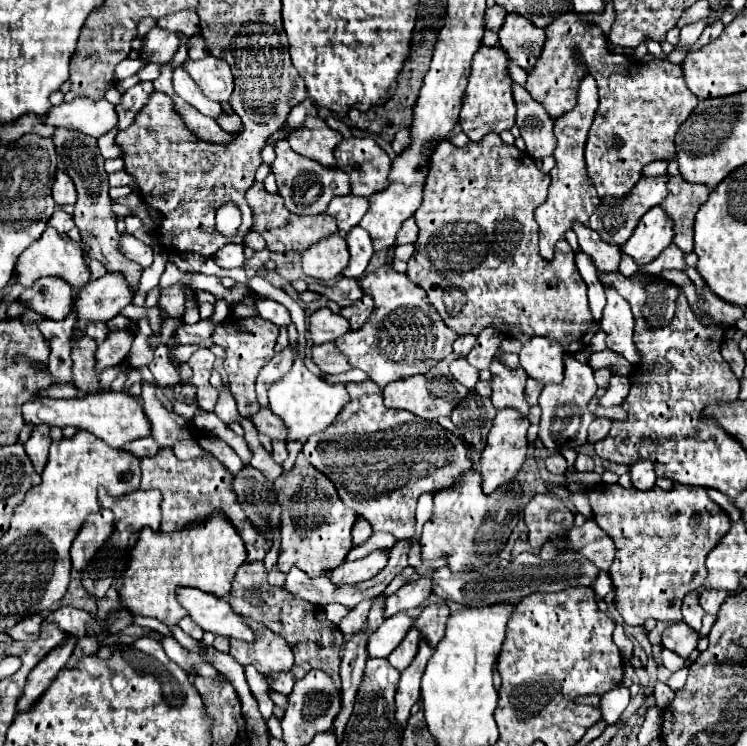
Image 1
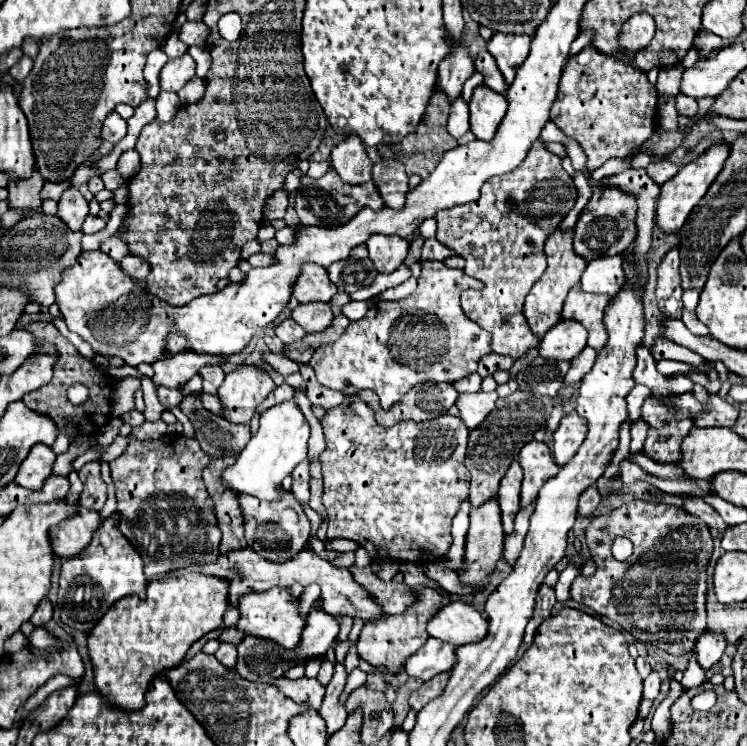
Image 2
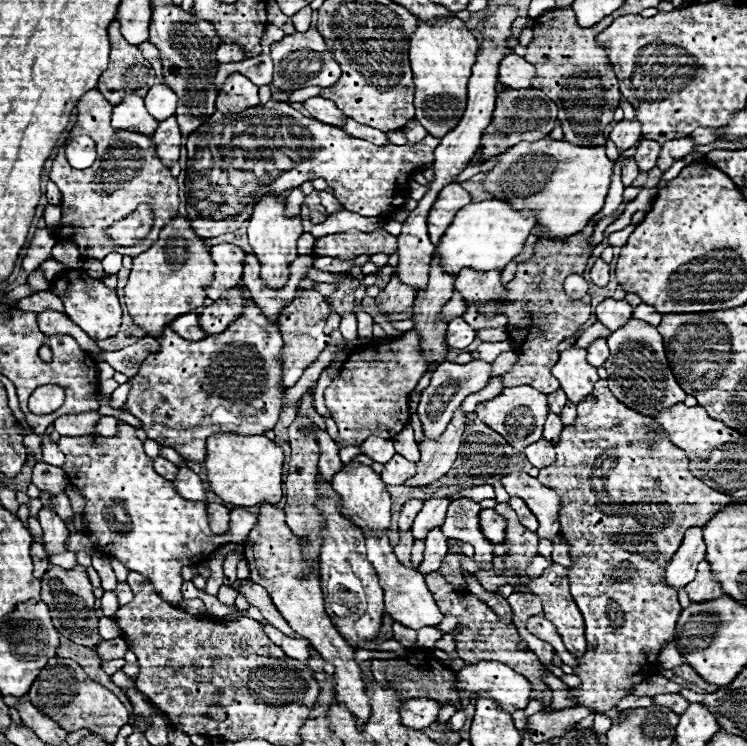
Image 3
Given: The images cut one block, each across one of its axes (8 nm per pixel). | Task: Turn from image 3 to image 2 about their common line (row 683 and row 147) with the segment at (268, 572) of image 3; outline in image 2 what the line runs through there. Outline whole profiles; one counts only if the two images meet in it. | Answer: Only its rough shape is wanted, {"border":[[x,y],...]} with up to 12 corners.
{"border":[[356,134],[332,148],[330,162],[348,184],[372,178],[372,160]]}

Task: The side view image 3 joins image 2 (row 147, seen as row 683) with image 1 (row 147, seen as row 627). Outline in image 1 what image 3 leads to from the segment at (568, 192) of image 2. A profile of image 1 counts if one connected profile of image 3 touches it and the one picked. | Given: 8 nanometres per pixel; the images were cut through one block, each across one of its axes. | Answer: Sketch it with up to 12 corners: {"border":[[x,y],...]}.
{"border":[[498,134],[434,150],[408,278],[456,334],[588,348],[550,174]]}

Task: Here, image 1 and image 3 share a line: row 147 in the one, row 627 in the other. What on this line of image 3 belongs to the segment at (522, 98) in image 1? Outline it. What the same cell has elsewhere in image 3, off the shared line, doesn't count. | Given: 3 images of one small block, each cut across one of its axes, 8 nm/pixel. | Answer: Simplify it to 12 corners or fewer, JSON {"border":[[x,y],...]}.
{"border":[[530,616],[530,634],[550,642],[564,664],[571,667],[577,659],[566,650],[561,637],[544,616]]}

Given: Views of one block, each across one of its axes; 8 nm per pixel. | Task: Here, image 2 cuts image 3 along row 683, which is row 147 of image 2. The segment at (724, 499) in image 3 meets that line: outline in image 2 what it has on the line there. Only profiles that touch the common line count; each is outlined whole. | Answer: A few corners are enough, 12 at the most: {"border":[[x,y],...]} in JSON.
{"border":[[588,44],[550,120],[594,172],[656,132],[646,72]]}

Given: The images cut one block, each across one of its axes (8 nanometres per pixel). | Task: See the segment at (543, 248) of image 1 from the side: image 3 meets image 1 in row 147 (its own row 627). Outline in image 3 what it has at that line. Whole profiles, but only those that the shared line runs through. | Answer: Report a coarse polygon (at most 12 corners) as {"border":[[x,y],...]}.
{"border":[[550,564],[530,582],[544,616],[574,656],[586,652],[584,620],[568,570]]}

